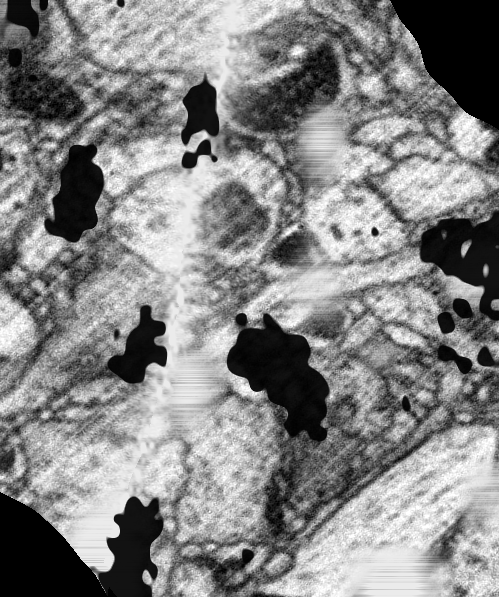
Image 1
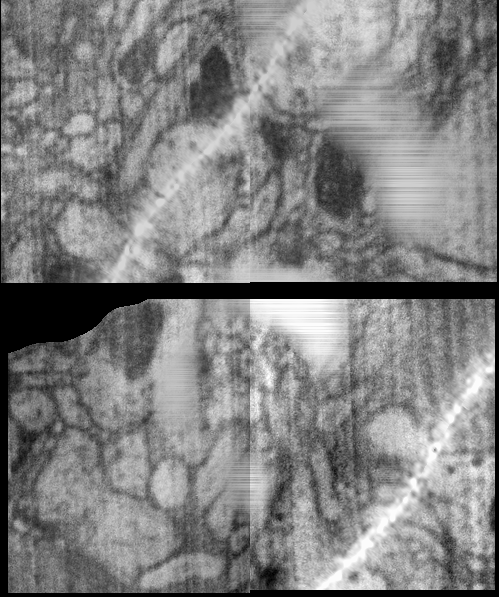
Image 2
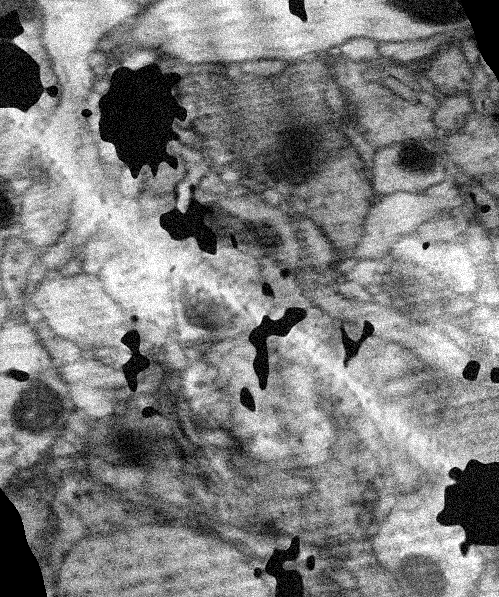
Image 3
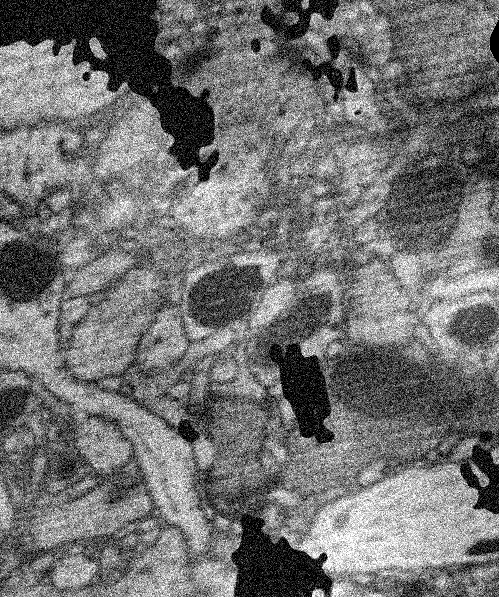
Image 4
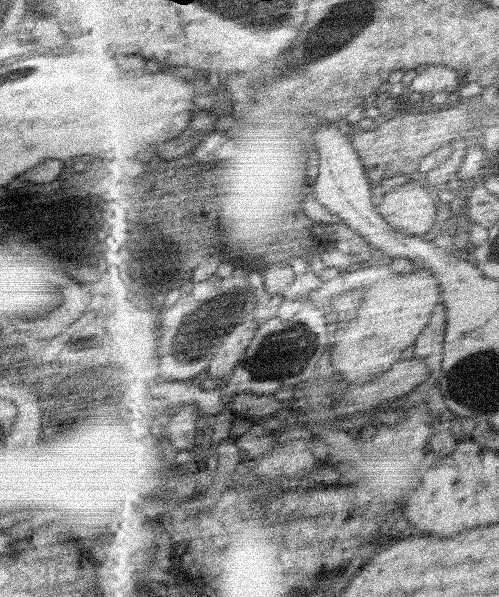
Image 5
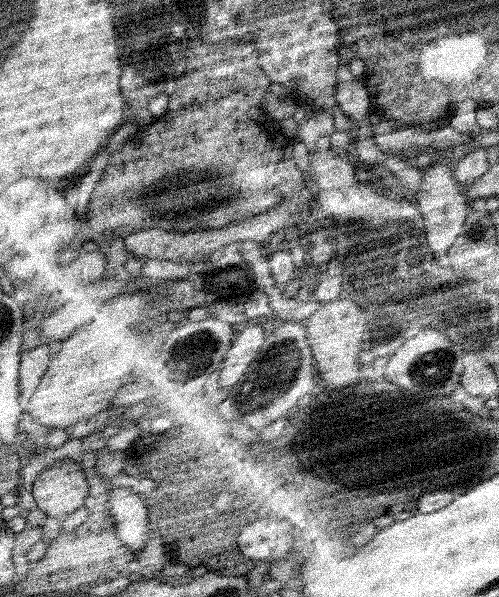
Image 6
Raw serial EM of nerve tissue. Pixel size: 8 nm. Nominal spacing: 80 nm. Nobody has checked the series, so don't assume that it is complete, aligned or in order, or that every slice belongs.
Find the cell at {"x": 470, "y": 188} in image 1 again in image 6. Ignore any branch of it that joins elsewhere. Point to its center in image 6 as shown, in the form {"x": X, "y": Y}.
{"x": 84, "y": 377}

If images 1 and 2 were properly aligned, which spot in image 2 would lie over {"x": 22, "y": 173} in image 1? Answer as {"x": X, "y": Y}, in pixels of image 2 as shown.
{"x": 473, "y": 541}

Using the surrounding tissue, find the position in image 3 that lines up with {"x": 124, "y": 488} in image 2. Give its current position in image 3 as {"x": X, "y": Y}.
{"x": 384, "y": 171}

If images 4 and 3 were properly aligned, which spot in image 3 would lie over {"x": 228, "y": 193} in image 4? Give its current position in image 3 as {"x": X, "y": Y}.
{"x": 259, "y": 395}

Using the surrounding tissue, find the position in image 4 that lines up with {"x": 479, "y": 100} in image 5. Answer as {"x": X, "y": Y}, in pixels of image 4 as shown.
{"x": 33, "y": 552}

